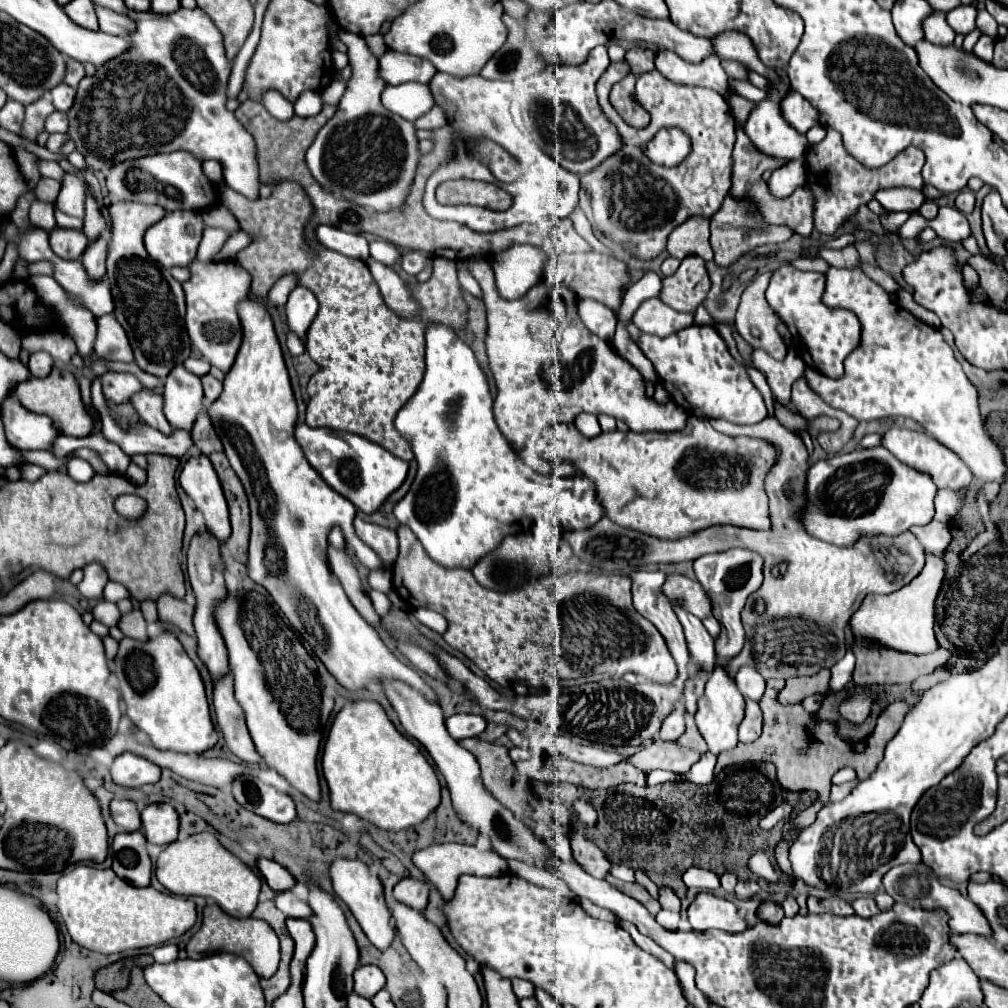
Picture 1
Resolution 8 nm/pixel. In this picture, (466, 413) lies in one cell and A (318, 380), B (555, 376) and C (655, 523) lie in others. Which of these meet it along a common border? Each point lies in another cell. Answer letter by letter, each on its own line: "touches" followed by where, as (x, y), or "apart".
A: touches (414, 393)
B: touches (499, 428)
C: touches (596, 490)

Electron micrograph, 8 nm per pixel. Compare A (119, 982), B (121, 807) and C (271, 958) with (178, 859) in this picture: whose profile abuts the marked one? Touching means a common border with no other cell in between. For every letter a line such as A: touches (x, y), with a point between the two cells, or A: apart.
A: apart
B: apart
C: touches (229, 914)

